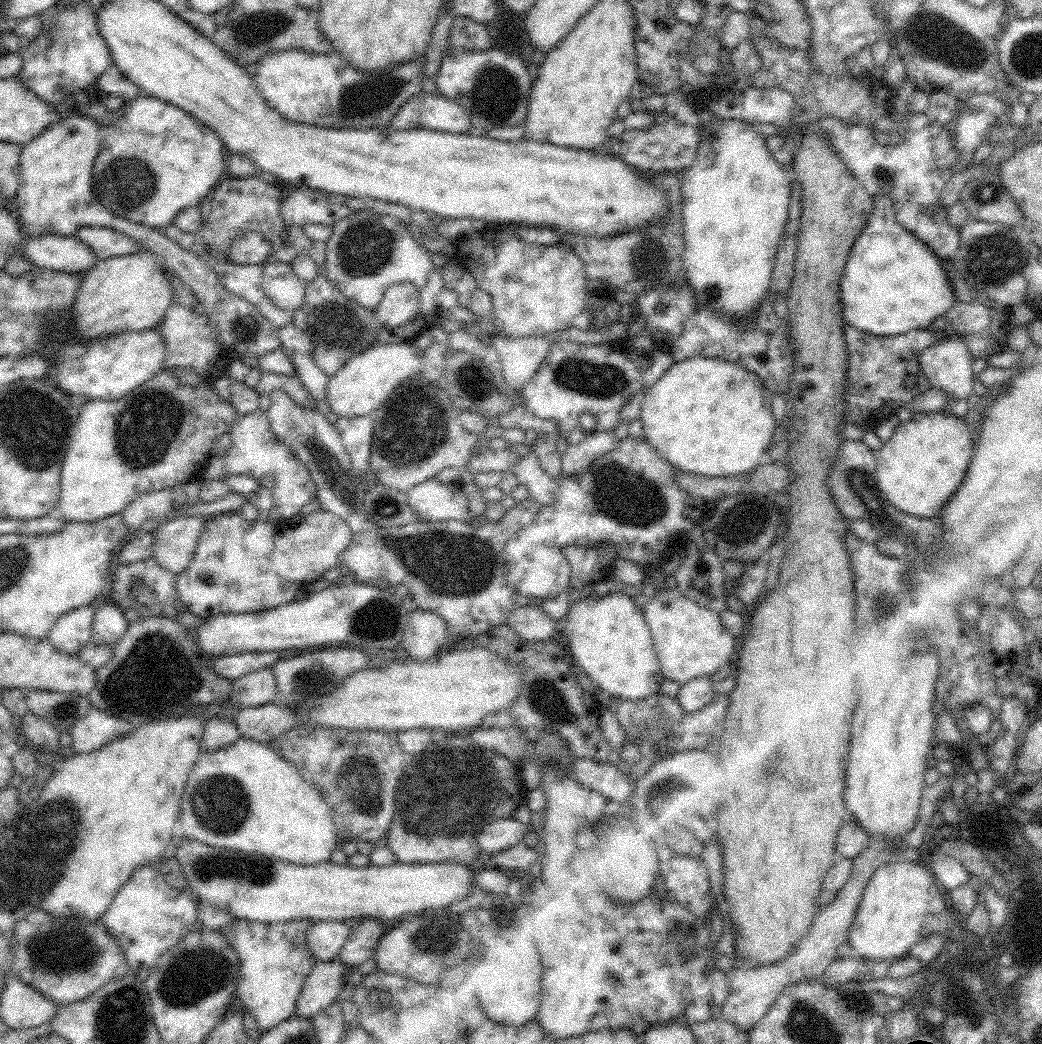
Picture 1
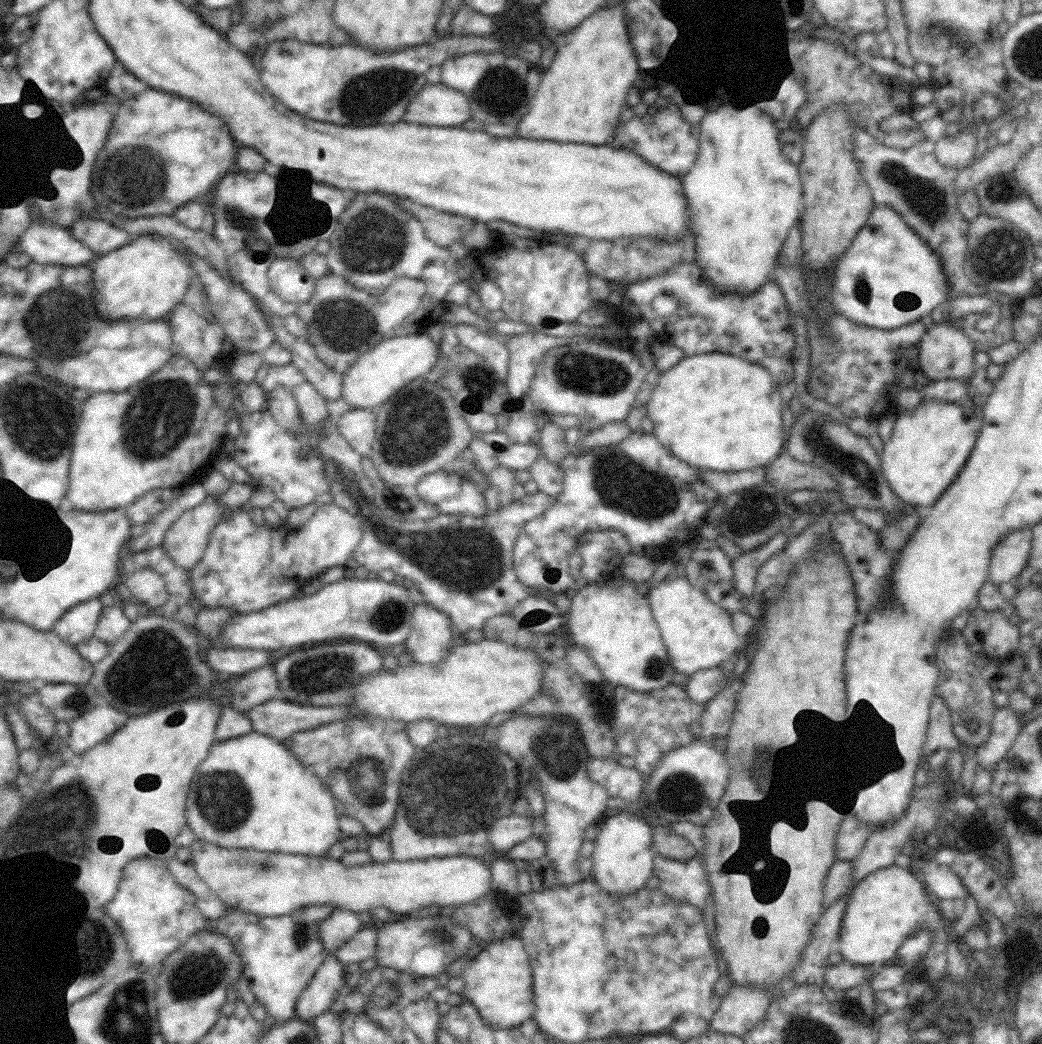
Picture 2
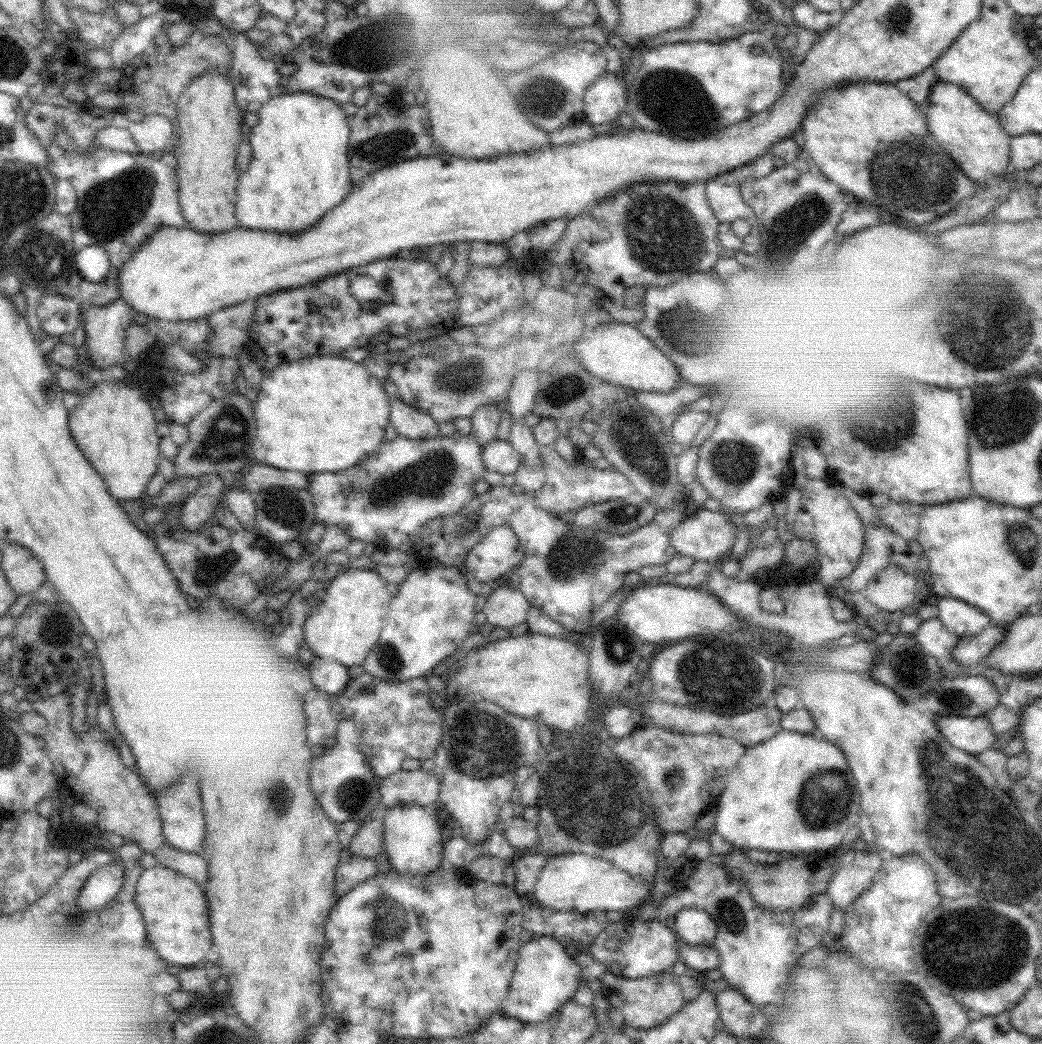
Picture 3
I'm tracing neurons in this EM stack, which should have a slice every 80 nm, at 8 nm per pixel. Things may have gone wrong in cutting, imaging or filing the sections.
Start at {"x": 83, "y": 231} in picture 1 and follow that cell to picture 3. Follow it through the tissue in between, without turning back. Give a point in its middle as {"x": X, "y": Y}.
{"x": 974, "y": 240}

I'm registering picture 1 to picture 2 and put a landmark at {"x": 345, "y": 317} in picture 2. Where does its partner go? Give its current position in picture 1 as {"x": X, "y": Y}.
{"x": 338, "y": 323}

